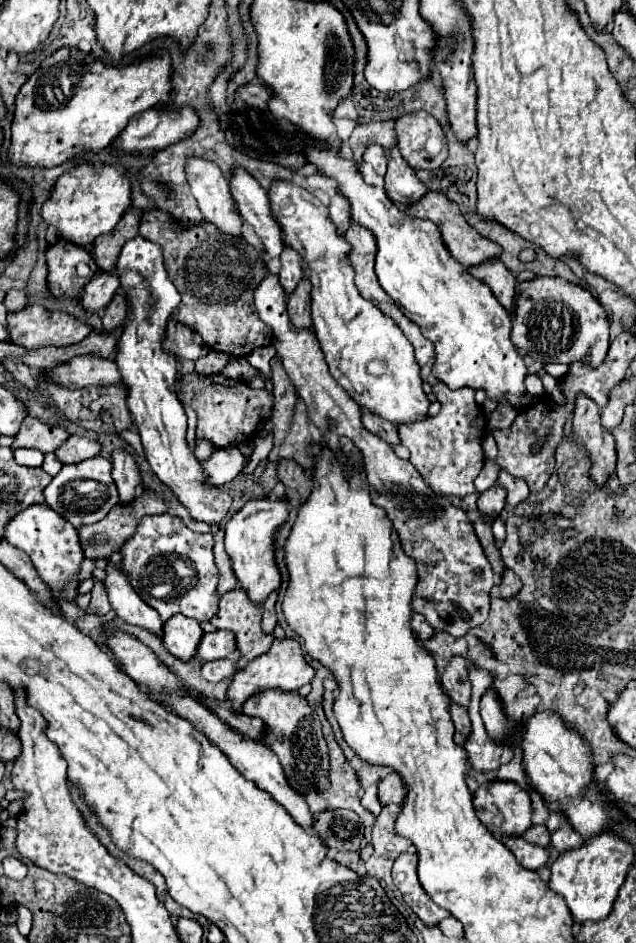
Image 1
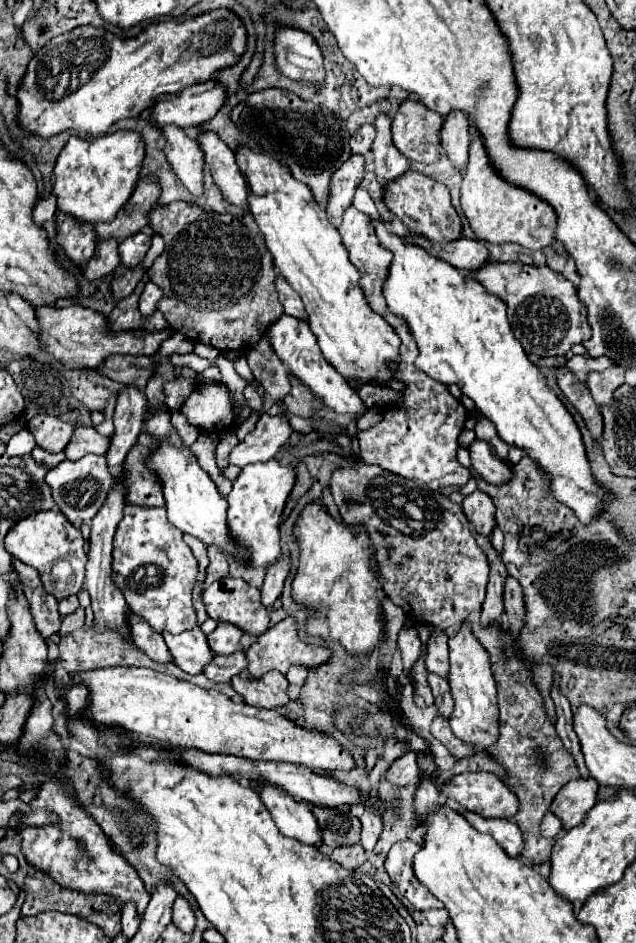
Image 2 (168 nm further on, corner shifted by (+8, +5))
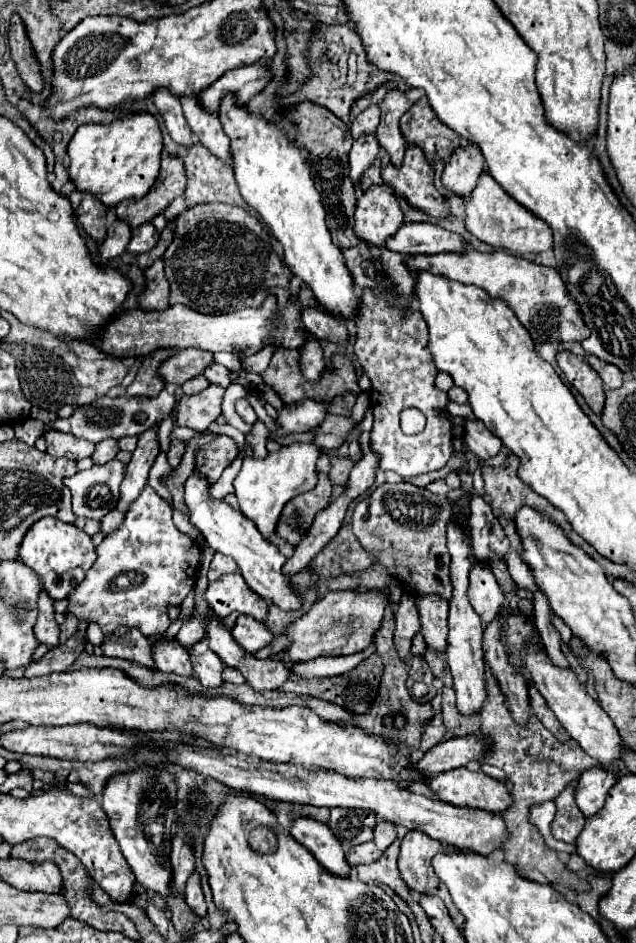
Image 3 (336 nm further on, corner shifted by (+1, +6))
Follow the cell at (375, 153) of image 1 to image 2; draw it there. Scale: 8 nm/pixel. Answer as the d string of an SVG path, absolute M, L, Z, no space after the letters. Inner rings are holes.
M364 125L364 127L360 127L354 135L352 135L352 139L350 139L350 147L352 147L352 153L368 153L370 151L370 147L372 147L372 139L374 139L374 135L376 135L376 131L374 131L374 127L372 125Z

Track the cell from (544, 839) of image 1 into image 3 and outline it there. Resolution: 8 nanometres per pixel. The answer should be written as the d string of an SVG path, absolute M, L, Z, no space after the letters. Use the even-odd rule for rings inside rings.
M571 782L567 790L559 794L559 798L555 798L557 814L555 814L555 820L551 822L551 834L557 840L571 842L571 844L575 842L575 838L579 836L579 830L583 830L583 824L585 824L581 810L575 806L573 788L575 788L575 782Z

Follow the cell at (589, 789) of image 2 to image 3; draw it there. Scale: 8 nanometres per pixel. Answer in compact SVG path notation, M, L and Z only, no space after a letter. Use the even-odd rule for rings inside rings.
M591 768L581 774L575 788L575 802L585 818L593 816L603 808L607 792L615 784L615 780L615 774L603 768Z

